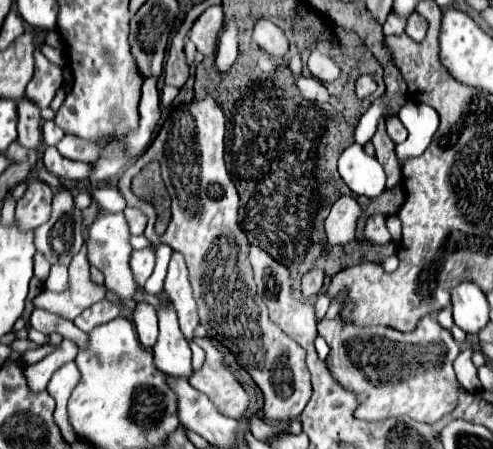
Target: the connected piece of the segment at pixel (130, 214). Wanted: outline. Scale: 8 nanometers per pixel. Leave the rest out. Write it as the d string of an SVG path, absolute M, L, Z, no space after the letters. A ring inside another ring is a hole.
M127 207L125 209L125 219L127 219L127 225L129 225L129 233L131 235L143 235L145 225L147 225L147 217L139 209Z

